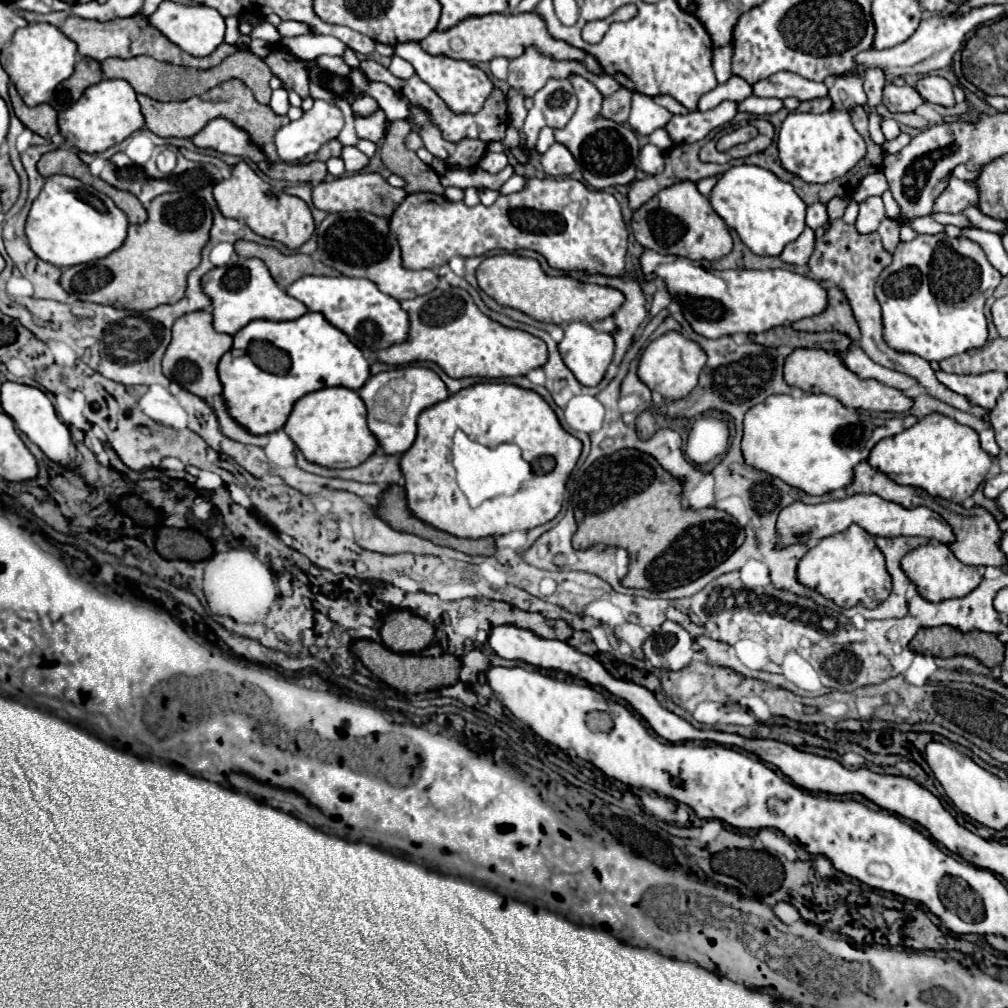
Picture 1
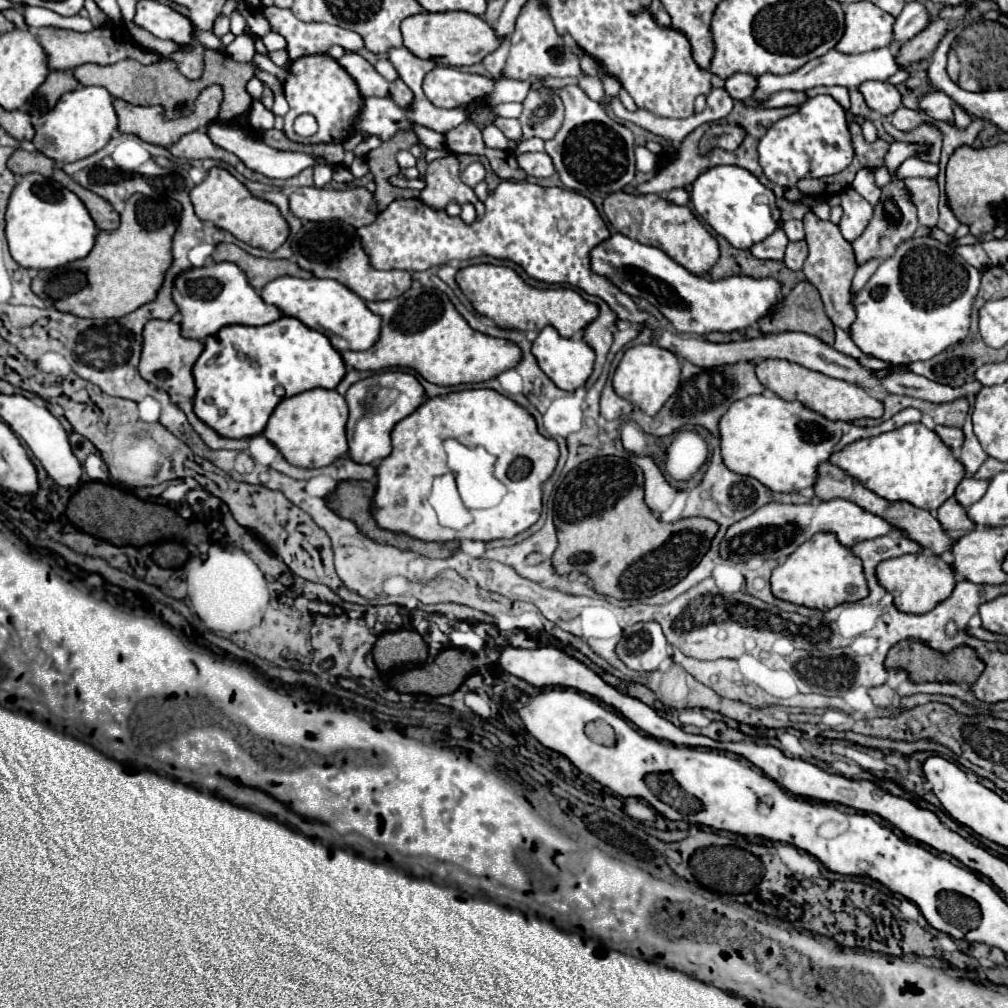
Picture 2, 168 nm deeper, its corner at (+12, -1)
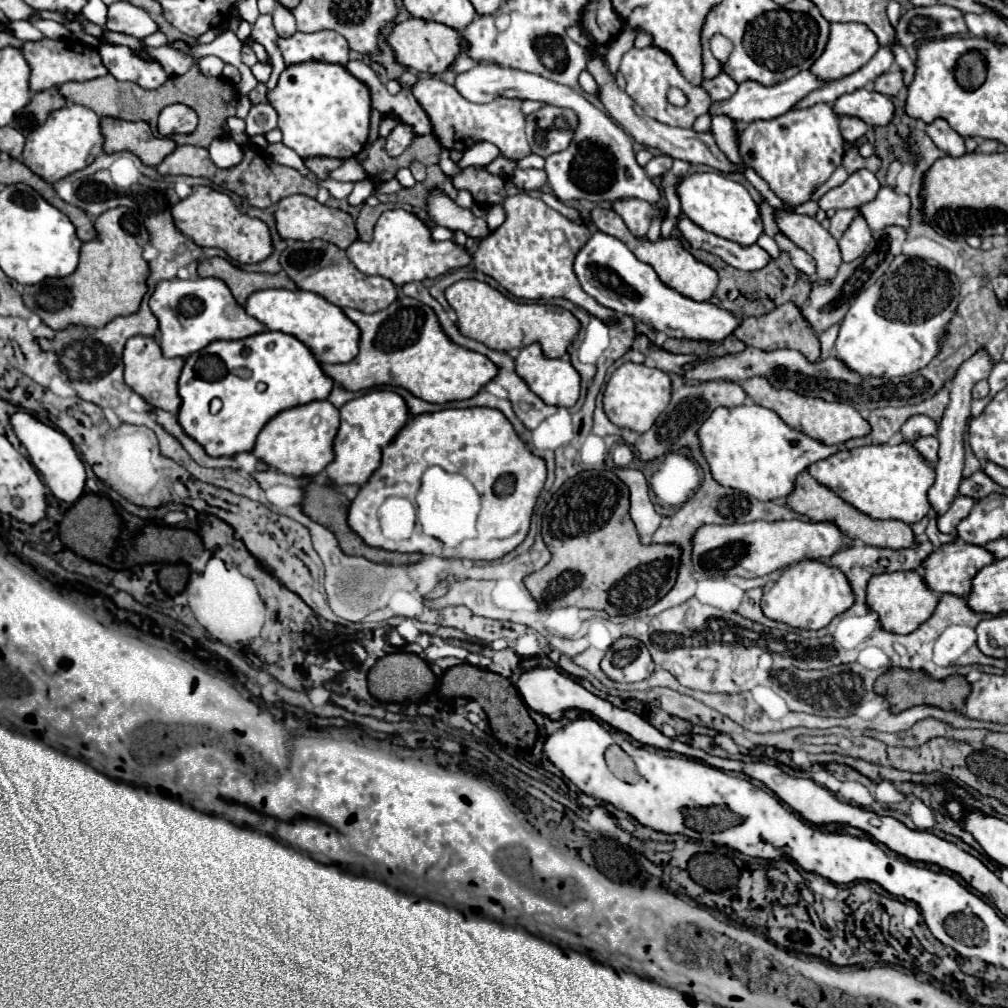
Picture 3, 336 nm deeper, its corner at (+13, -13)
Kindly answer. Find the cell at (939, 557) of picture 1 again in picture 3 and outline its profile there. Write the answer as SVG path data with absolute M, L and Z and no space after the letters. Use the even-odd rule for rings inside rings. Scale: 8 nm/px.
M915 570L909 572L889 572L889 574L877 574L869 580L867 586L867 604L869 610L879 614L879 622L883 630L895 632L895 634L909 634L917 630L923 622L927 622L939 604L939 594L933 592L927 582L923 582L923 576Z

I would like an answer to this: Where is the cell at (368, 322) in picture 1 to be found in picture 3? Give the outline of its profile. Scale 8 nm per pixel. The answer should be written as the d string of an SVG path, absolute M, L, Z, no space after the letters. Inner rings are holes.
M259 290L251 294L245 304L249 316L265 324L267 330L279 330L299 338L311 348L321 364L351 362L359 354L359 326L347 318L347 314L315 292L305 290Z

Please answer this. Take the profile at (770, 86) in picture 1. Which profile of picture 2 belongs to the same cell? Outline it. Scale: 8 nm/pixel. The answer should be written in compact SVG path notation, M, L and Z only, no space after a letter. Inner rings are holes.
M732 74L724 80L724 90L734 100L748 100L748 94L752 94L752 82L756 82L756 78L750 74Z

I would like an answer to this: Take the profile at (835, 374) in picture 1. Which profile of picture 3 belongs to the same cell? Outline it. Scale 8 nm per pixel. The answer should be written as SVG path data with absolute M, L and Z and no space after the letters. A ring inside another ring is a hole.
M749 378L741 386L747 392L747 396L751 396L755 400L755 404L777 412L783 418L783 422L787 422L791 428L801 430L803 434L807 434L815 440L821 440L823 444L841 446L849 438L867 436L871 432L871 424L853 406L847 406L843 402L827 402L823 398L803 398L803 394L795 394L795 390L771 386L771 382L767 382L767 378Z

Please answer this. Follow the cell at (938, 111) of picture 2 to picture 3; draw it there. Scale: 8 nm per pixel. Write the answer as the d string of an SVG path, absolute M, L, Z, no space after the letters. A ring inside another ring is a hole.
M937 118L931 124L927 124L925 132L931 136L931 140L945 150L949 156L963 156L965 154L965 144L963 144L963 136L959 136L947 120Z

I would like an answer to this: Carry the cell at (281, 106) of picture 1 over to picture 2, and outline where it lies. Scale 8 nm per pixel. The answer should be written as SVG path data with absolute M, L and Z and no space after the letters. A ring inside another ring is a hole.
M256 100L250 108L250 126L260 132L274 128L274 114L270 110L266 110L260 100Z

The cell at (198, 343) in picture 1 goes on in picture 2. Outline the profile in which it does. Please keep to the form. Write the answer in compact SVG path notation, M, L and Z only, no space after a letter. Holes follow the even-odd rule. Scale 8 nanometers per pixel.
M150 320L142 330L142 338L142 354L138 364L140 376L156 388L168 392L170 396L192 398L192 394L196 392L196 386L192 382L192 362L196 362L200 350L204 350L204 344L184 338L180 334L180 324L170 320Z

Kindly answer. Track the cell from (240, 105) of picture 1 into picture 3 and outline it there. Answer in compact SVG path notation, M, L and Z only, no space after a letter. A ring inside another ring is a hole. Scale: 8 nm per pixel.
M105 116L101 118L101 130L105 136L105 152L129 150L147 166L157 166L177 148L171 138L153 136L147 122L127 122Z

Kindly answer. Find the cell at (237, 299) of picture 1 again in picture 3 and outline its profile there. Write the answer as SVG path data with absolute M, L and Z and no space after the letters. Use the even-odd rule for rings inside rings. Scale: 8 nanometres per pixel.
M219 278L163 280L157 284L149 306L159 320L161 348L167 358L187 358L215 340L241 340L265 330L257 318L251 318L245 308L231 298L231 290L227 290L227 284Z

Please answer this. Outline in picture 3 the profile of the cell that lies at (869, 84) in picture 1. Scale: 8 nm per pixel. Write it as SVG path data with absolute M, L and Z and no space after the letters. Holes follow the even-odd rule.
M839 116L839 128L841 128L841 136L847 142L857 142L867 132L867 124L855 116Z

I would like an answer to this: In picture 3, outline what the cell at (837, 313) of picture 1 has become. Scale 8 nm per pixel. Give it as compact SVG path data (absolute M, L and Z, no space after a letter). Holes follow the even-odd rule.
M787 302L787 304L771 310L769 314L759 316L759 318L745 318L743 324L735 330L735 336L739 340L743 340L747 346L755 346L759 350L791 348L791 350L799 350L801 354L805 354L807 360L811 360L811 362L817 362L819 356L821 356L821 344L819 344L819 338L817 338L815 330L803 318L801 310L793 302Z

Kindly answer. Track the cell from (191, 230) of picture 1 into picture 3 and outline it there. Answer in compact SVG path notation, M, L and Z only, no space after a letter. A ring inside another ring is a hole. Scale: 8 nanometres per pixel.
M125 206L103 212L95 220L97 238L81 246L81 260L73 274L65 278L47 278L43 284L25 286L25 306L41 316L41 320L53 328L63 330L71 324L83 324L89 328L103 328L117 316L135 314L147 294L149 262L143 258L145 246L149 246L149 234L143 222Z

